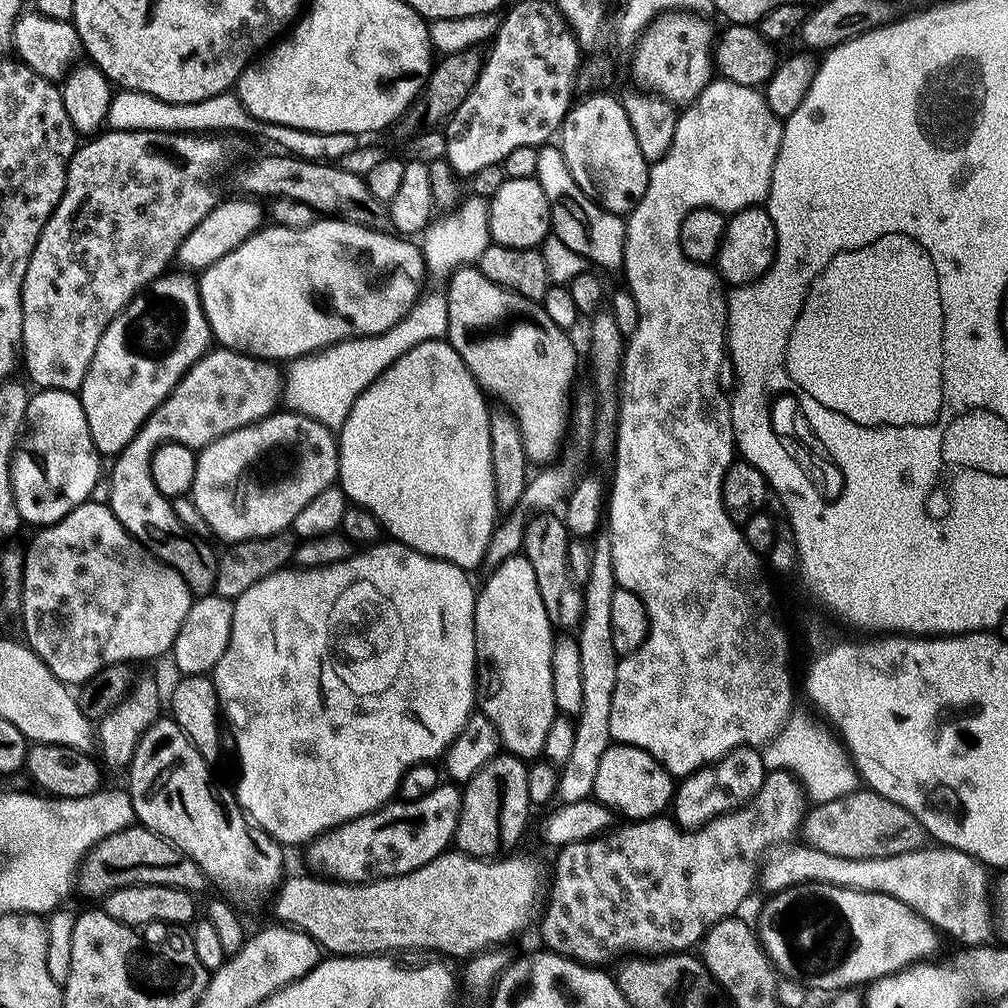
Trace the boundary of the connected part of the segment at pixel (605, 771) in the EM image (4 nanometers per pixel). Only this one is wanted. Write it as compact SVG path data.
M612 743L602 754L598 775L594 778L592 796L600 803L611 808L613 813L620 812L628 822L651 820L659 816L671 805L674 791L674 777L656 761L649 752L638 746Z

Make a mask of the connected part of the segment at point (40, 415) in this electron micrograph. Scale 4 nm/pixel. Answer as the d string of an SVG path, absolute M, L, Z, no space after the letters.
M57 388L37 391L28 401L28 411L34 420L36 416L36 425L33 426L28 441L26 436L22 447L13 455L12 489L21 521L25 525L47 526L63 520L66 514L70 514L79 504L85 503L91 497L88 495L95 490L96 483L99 480L101 483L102 480L101 457L90 438L90 430L86 426L86 414L82 410L82 402L76 392L63 392Z

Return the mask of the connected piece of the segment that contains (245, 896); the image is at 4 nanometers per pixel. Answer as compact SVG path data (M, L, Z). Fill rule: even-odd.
M161 718L148 727L146 734L142 734L134 750L132 763L126 769L128 775L126 795L132 800L139 827L149 828L154 834L166 838L166 842L182 850L182 854L191 858L211 883L213 880L222 891L229 892L224 894L229 897L237 896L240 900L256 900L264 895L267 897L285 875L285 849L277 844L273 836L266 834L249 821L241 810L240 803L236 801L235 791L231 787L223 788L212 777L212 772L213 765L202 758L194 742L186 738L186 734L175 720Z

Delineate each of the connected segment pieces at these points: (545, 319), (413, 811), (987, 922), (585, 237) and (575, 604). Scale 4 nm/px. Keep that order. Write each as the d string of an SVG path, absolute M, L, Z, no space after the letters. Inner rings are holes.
M479 267L456 269L448 277L446 287L448 343L454 350L458 350L462 362L466 362L481 392L489 397L497 396L500 399L497 401L512 412L521 430L522 446L525 447L527 459L533 465L536 463L536 466L551 465L564 444L564 435L570 432L570 417L574 412L572 383L576 380L576 348L568 337L571 335L565 329L554 326L546 310L537 301L528 300L517 292L490 282L490 278L486 278Z
M444 782L426 798L383 804L370 814L315 836L303 849L304 860L313 873L342 884L368 884L371 880L410 874L449 851L456 839L461 795L455 783Z
M800 842L773 851L763 861L758 880L768 894L792 888L795 884L833 884L890 894L898 898L898 902L906 902L906 906L930 921L945 937L953 936L964 946L984 946L994 936L994 900L990 895L988 875L989 869L975 856L959 852L957 848L925 846L886 858L855 860L822 854L822 850L814 850Z
M548 146L538 151L534 179L542 186L548 199L548 207L552 209L550 228L554 236L597 269L623 269L624 239L628 229L625 217L606 211L593 197L580 189L578 182L574 182L566 166L566 158L560 153L559 147Z
M536 514L524 527L522 555L534 566L534 578L538 582L538 594L542 594L542 606L550 618L553 629L576 630L584 619L584 594L581 585L571 576L570 533L565 521L556 514Z

